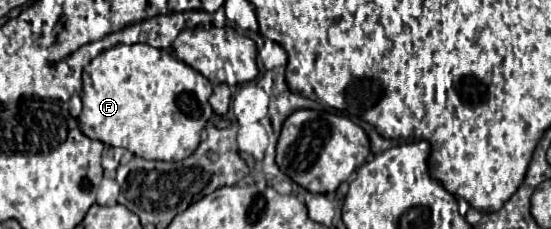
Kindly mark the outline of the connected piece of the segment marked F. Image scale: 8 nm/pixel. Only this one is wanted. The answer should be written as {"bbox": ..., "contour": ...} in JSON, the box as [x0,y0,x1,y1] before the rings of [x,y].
{"bbox":[79,43,213,161],"contour":[[[145,43],[135,45],[115,45],[99,53],[83,69],[82,112],[79,127],[89,139],[97,139],[111,147],[125,147],[137,157],[159,159],[159,161],[179,161],[191,155],[199,141],[201,131],[213,115],[209,105],[211,83],[195,69],[187,67],[173,55],[155,49]]]}

